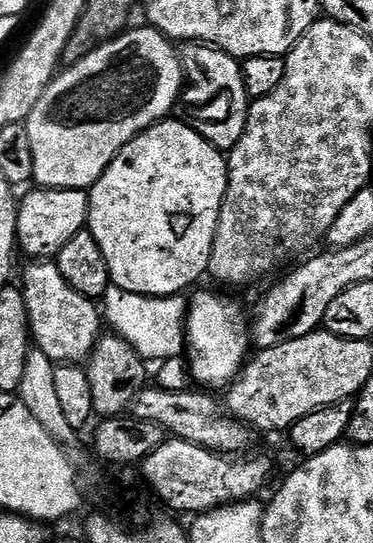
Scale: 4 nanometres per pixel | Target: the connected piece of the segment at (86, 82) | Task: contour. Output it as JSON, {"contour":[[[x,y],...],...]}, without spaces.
{"contour":[[[142,25],[102,43],[78,63],[66,66],[54,75],[23,124],[31,145],[31,156],[34,158],[32,182],[38,188],[58,191],[85,191],[92,188],[109,167],[109,162],[126,144],[154,123],[166,118],[176,103],[178,106],[183,95],[181,59],[172,46],[176,47],[160,31]]]}

